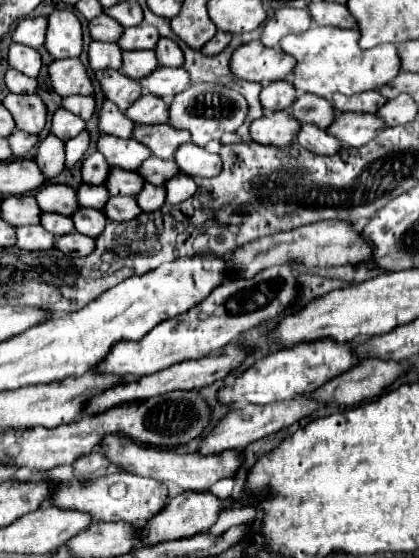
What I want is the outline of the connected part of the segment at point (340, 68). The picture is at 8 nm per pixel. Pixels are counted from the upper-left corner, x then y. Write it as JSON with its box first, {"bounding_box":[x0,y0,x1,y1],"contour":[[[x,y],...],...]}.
{"bounding_box":[280,25,400,99],"contour":[[[312,25],[310,31],[302,35],[286,35],[280,43],[280,49],[296,59],[294,87],[302,93],[308,91],[330,99],[332,93],[354,95],[368,89],[380,89],[382,85],[390,83],[400,73],[398,49],[394,45],[382,45],[362,51],[358,47],[358,39],[358,29],[336,29],[318,25]]]}

